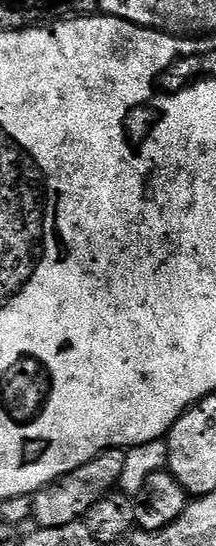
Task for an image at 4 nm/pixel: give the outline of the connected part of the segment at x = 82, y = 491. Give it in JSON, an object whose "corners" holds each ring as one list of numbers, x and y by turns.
{"corners":[[114,448,104,450,97,454,87,464,67,472,57,481,47,484,43,489,32,495,33,516,32,521,42,530,47,528,63,528,72,522,80,522,91,508,91,504,99,504,108,494,118,489,121,477,123,476,123,460,125,450]]}

